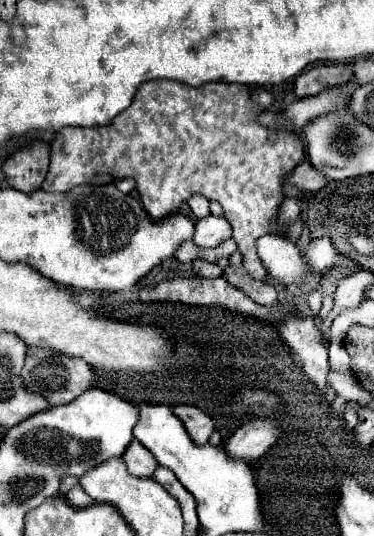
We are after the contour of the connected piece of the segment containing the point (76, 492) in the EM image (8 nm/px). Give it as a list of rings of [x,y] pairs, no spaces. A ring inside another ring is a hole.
[[[79,485],[73,487],[73,489],[67,493],[67,501],[69,501],[73,507],[87,507],[87,505],[93,503],[93,499],[91,499]]]

